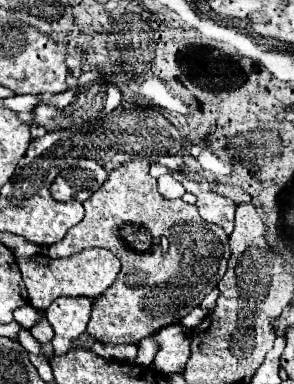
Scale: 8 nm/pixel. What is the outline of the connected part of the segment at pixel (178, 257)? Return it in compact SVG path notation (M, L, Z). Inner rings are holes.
M142 158L130 160L110 172L102 188L92 194L88 202L84 202L84 220L76 224L76 228L68 230L68 236L64 236L60 244L46 248L50 258L68 258L84 248L106 248L120 258L122 270L112 286L108 286L108 290L94 300L92 318L86 328L86 332L102 344L138 344L142 338L180 322L192 308L200 306L204 296L208 296L222 280L230 258L226 232L230 234L234 228L236 204L230 198L202 188L194 180L182 178L180 172L176 174L186 190L198 198L198 208L180 198L166 200L160 196L158 182L148 170L150 162ZM148 232L152 236L150 252L136 252L132 248L134 240L146 240ZM160 236L168 238L168 250L162 250Z

